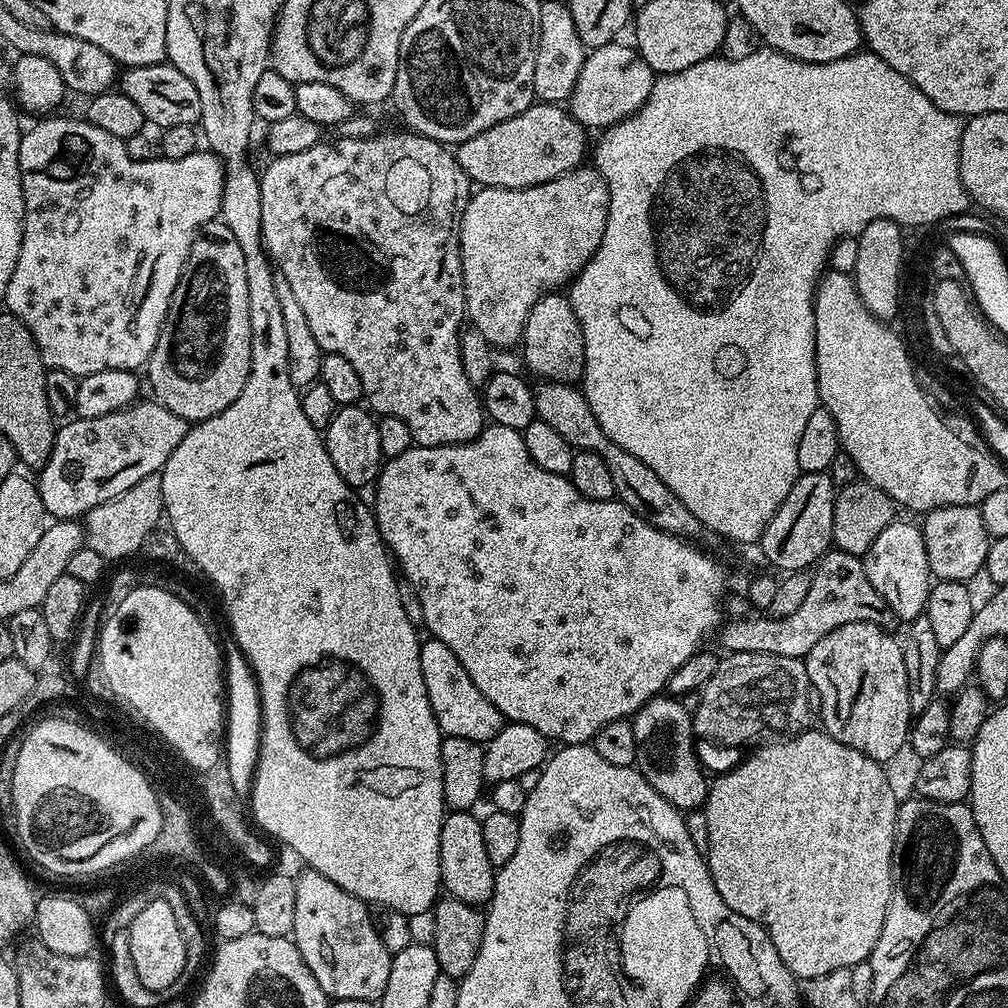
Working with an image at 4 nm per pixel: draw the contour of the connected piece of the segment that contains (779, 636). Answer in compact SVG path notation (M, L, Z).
M829 550L820 557L811 573L810 590L806 593L802 606L798 606L794 614L781 616L779 619L769 618L764 614L752 614L756 616L748 616L745 620L732 620L729 624L727 621L718 632L720 644L725 648L723 651L728 654L774 654L798 660L810 654L818 638L826 638L830 630L838 630L838 626L843 624L870 622L888 626L888 623L893 623L892 611L886 606L882 594L878 594L878 590L870 586L870 578L861 557L839 550Z

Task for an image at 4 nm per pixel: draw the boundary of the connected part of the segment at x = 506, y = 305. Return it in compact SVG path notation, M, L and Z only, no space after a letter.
M581 166L572 172L562 174L545 184L539 184L533 188L486 188L481 187L473 191L468 199L468 205L464 211L464 217L460 219L460 261L462 262L462 274L464 275L464 303L466 316L469 321L473 320L475 331L486 337L489 344L497 349L508 348L511 344L519 345L524 334L524 323L534 310L534 304L549 292L555 292L571 285L572 281L580 275L580 271L586 266L586 262L592 260L592 255L598 250L602 242L602 234L606 230L606 218L608 217L608 187L601 178L600 173L592 166Z

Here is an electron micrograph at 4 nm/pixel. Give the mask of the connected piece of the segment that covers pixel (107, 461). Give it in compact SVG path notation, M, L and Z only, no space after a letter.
M147 399L98 418L72 418L69 424L59 425L53 452L38 472L42 506L49 517L57 520L83 517L100 503L118 498L135 483L142 482L142 478L163 469L170 454L178 450L178 442L182 442L190 424L155 399Z

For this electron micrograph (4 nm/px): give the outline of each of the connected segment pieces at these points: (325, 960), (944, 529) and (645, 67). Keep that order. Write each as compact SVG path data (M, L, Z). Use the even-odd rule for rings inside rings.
M304 870L295 881L291 939L310 966L310 974L318 978L318 986L332 1000L379 1002L386 990L386 978L390 978L392 953L382 946L382 938L374 930L369 905L311 870Z
M967 504L935 508L933 512L927 513L923 520L922 531L928 570L936 580L968 582L971 581L971 576L981 575L986 562L990 537L982 522L979 507Z
M621 42L591 49L585 55L578 82L570 97L572 116L585 130L603 130L633 116L644 103L652 89L654 73L635 47L628 48Z

